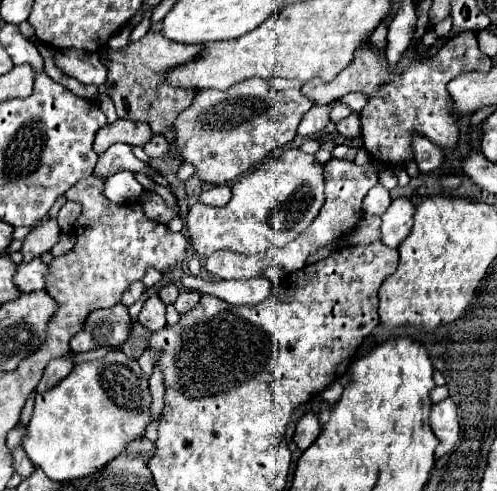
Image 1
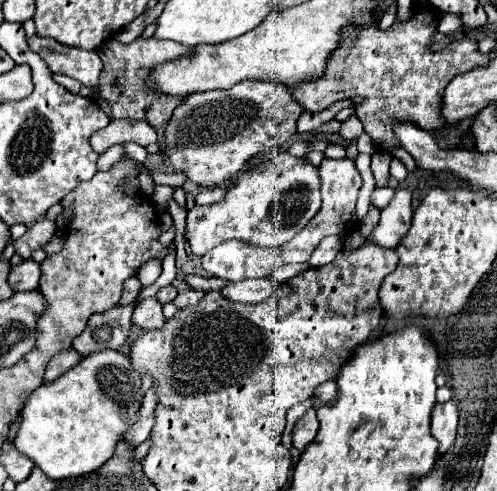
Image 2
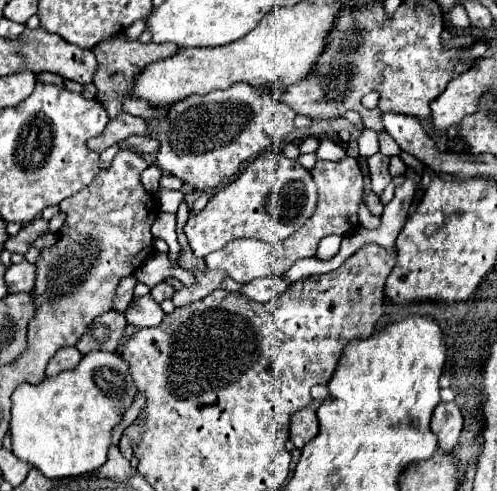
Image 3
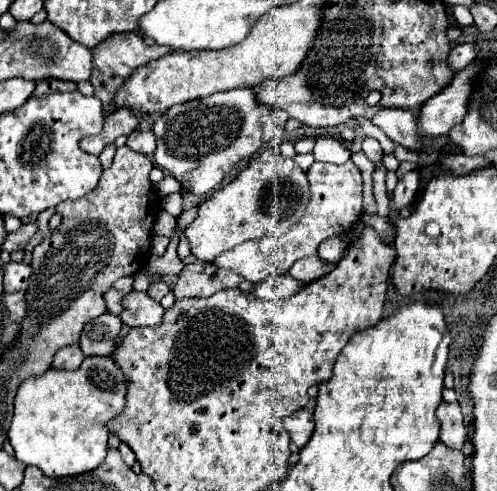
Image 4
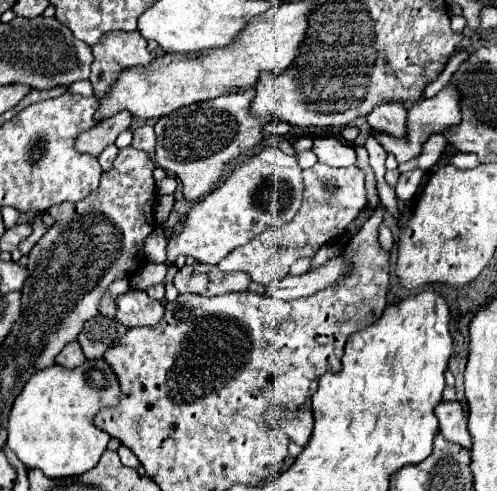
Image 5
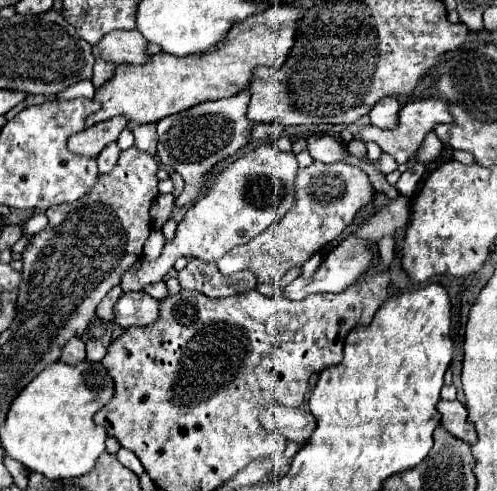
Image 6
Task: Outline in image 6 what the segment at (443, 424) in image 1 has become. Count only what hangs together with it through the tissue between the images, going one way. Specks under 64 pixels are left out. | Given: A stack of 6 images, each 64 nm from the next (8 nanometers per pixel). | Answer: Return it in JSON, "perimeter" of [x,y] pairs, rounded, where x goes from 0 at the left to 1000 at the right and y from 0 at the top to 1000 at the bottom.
{"perimeter":[[[885,815],[881,819],[881,839],[889,847],[889,868],[918,892],[942,900],[942,904],[958,904],[958,872],[954,864],[942,855],[938,843],[938,827],[926,815]]]}

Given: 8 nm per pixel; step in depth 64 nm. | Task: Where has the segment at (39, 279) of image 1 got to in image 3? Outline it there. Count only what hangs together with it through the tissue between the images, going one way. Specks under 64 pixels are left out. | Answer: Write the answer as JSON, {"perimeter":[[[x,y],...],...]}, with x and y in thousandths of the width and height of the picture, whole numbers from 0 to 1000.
{"perimeter":[[[40,534],[40,538],[24,538],[12,550],[12,582],[16,595],[60,595],[64,578],[68,578],[68,562],[72,562],[72,542],[60,534]]]}

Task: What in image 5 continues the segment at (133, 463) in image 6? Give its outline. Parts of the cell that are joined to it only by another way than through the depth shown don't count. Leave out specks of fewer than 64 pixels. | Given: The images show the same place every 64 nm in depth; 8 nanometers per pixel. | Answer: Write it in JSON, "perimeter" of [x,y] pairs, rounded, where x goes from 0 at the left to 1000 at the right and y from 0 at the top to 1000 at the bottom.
{"perimeter":[[[241,908],[241,912],[237,912],[237,929],[241,929],[241,937],[245,937],[245,945],[249,945],[249,949],[282,953],[278,933],[274,933],[274,929],[270,929],[270,921],[266,921],[266,916],[258,916],[254,908]]]}

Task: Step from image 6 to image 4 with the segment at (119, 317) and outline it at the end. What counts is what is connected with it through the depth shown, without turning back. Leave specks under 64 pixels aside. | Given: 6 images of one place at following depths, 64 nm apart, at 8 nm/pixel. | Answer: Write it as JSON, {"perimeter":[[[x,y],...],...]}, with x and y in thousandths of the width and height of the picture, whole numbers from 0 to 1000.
{"perimeter":[[[266,591],[262,599],[254,599],[245,607],[245,623],[249,623],[249,631],[241,640],[241,652],[254,664],[318,664],[326,652],[326,640],[330,640],[330,627],[322,623],[322,615],[306,611],[294,595],[270,595]]]}

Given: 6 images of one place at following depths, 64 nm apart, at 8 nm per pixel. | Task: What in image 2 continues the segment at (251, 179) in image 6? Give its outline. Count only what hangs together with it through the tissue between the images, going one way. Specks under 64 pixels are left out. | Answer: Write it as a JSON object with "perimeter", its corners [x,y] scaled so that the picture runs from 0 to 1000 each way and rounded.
{"perimeter":[[[559,310],[487,350],[443,411],[390,420],[374,444],[374,489],[390,521],[410,521],[451,489],[491,489],[519,501],[559,505],[604,473],[644,428],[640,346],[612,322]]]}

